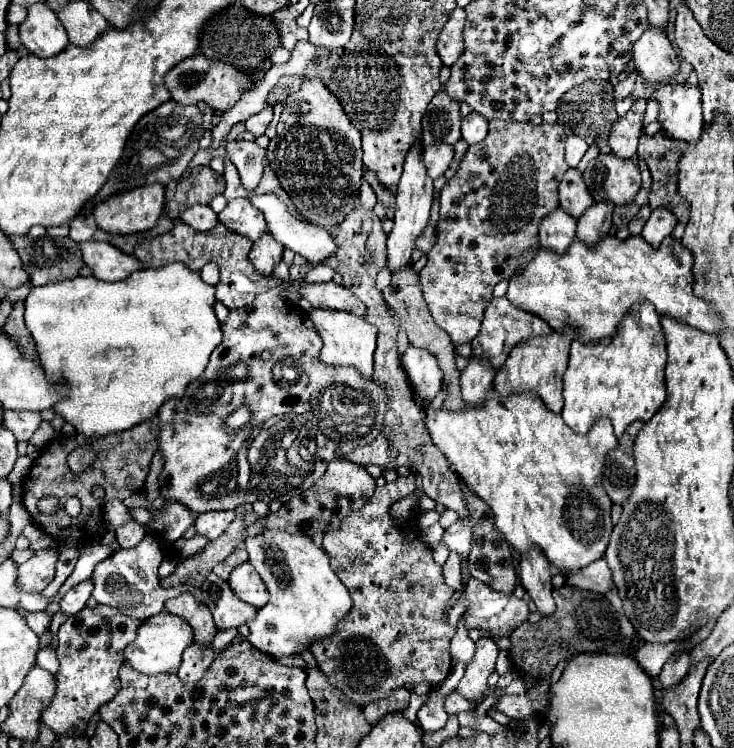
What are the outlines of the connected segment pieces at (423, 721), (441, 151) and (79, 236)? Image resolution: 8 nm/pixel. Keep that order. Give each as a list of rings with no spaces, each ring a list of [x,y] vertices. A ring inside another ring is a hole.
[[[430,696],[428,702],[418,712],[418,722],[424,732],[438,732],[444,728],[448,714],[444,712],[444,700],[442,696]]]
[[[438,144],[438,146],[424,148],[424,164],[432,178],[442,176],[448,170],[452,158],[454,158],[454,146],[450,144]]]
[[[82,214],[78,216],[72,224],[70,224],[70,238],[74,242],[84,242],[84,240],[92,240],[94,232],[96,232],[96,220],[92,214]]]

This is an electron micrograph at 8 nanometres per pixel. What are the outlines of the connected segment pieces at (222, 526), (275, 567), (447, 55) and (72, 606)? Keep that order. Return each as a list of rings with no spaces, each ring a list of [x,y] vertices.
[[[224,510],[224,512],[204,512],[198,514],[194,528],[196,534],[206,536],[208,540],[216,540],[218,536],[224,534],[224,530],[228,528],[228,524],[234,520],[234,512],[232,510]]]
[[[264,530],[258,536],[244,540],[248,562],[254,566],[254,570],[262,576],[264,584],[268,586],[270,600],[264,608],[258,610],[256,618],[248,622],[250,634],[248,640],[254,648],[260,652],[272,654],[272,656],[294,656],[300,650],[306,650],[308,644],[316,638],[326,638],[334,632],[334,626],[338,620],[342,620],[348,610],[352,608],[352,598],[346,590],[346,586],[340,582],[336,572],[330,568],[330,556],[312,542],[306,534],[290,534],[284,530]]]
[[[456,8],[450,14],[448,22],[444,24],[442,34],[438,38],[438,44],[436,44],[438,54],[440,54],[440,58],[442,58],[442,62],[446,66],[452,66],[458,60],[460,52],[464,52],[462,28],[464,28],[464,10],[462,8]]]
[[[82,580],[80,584],[76,584],[76,588],[70,588],[64,594],[64,598],[60,600],[60,610],[64,614],[70,614],[70,616],[78,614],[86,606],[86,600],[90,598],[92,588],[94,588],[92,580]]]

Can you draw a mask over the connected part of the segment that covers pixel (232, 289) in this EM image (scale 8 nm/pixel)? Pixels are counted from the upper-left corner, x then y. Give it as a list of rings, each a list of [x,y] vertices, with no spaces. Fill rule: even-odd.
[[[176,224],[170,232],[164,232],[154,238],[144,238],[136,244],[132,256],[140,260],[142,268],[156,268],[170,262],[182,262],[190,270],[200,270],[204,264],[214,262],[220,268],[220,282],[216,284],[216,300],[222,302],[226,308],[242,308],[248,306],[256,294],[264,292],[264,288],[272,288],[276,280],[272,276],[260,276],[252,262],[248,260],[248,252],[252,242],[246,236],[240,236],[228,230],[224,224],[214,226],[210,232],[196,232],[186,224]]]

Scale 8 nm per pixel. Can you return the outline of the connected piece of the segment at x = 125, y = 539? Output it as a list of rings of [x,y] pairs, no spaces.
[[[130,518],[126,524],[116,528],[116,540],[122,548],[134,548],[146,536],[146,528]]]

